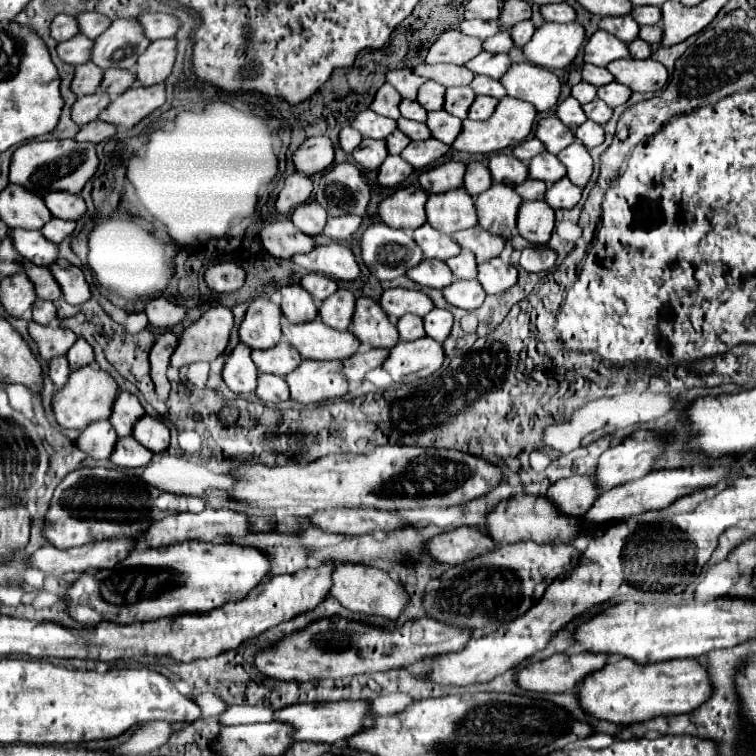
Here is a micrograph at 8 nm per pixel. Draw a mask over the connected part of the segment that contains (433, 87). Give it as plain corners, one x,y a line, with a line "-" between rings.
427,81
427,83
423,83
423,87
419,89
417,101
419,101
427,111
443,109
443,103
445,103
445,87
441,87
441,83

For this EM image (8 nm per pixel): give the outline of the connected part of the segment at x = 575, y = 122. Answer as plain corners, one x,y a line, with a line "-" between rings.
567,97
563,103
559,103
555,115
571,129
577,129
581,123
587,121
581,103
577,103
577,99
573,99
573,97

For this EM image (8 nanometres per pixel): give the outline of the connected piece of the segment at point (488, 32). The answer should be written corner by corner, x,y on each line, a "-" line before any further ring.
481,19
463,21
463,23
459,25
459,29
461,29
465,35
473,35
473,37
479,37
479,39
483,39
483,41
499,31
497,21
481,21

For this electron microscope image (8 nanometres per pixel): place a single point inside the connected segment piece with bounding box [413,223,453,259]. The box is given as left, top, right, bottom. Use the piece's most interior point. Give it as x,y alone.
429,239

